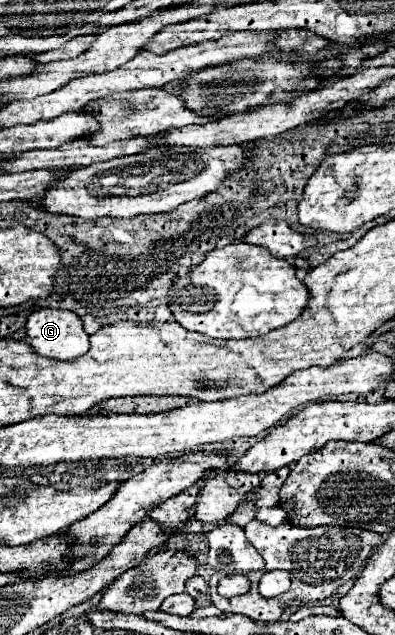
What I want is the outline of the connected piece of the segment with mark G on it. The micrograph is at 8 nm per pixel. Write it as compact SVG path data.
M38 308L28 316L26 322L26 342L38 352L40 356L48 358L58 358L58 360L72 360L82 356L88 350L88 334L82 328L82 320L62 308Z

